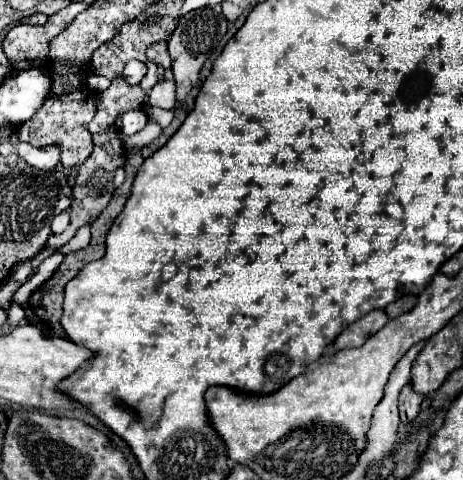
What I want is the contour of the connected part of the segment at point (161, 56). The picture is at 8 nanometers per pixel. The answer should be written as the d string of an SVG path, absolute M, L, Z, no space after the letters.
M155 42L147 48L147 58L155 62L157 66L163 66L165 70L171 68L171 56L167 52L167 42Z

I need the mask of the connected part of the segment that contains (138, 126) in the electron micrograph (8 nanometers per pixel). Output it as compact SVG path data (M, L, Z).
M131 110L123 114L123 126L121 126L123 134L135 134L145 126L147 126L147 114L143 110Z

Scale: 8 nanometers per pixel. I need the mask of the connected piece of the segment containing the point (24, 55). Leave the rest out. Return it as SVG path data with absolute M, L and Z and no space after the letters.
M71 2L67 8L49 16L47 24L43 26L27 26L27 24L13 26L3 42L7 58L19 70L43 66L49 52L47 48L49 40L65 30L73 22L73 18L83 10L87 10L85 2Z

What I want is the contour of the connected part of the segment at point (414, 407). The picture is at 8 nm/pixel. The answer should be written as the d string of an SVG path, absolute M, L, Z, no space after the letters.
M405 386L401 390L401 394L399 394L399 414L401 414L403 424L409 424L409 422L415 420L415 416L419 414L421 402L423 402L423 396L415 394L411 386Z

